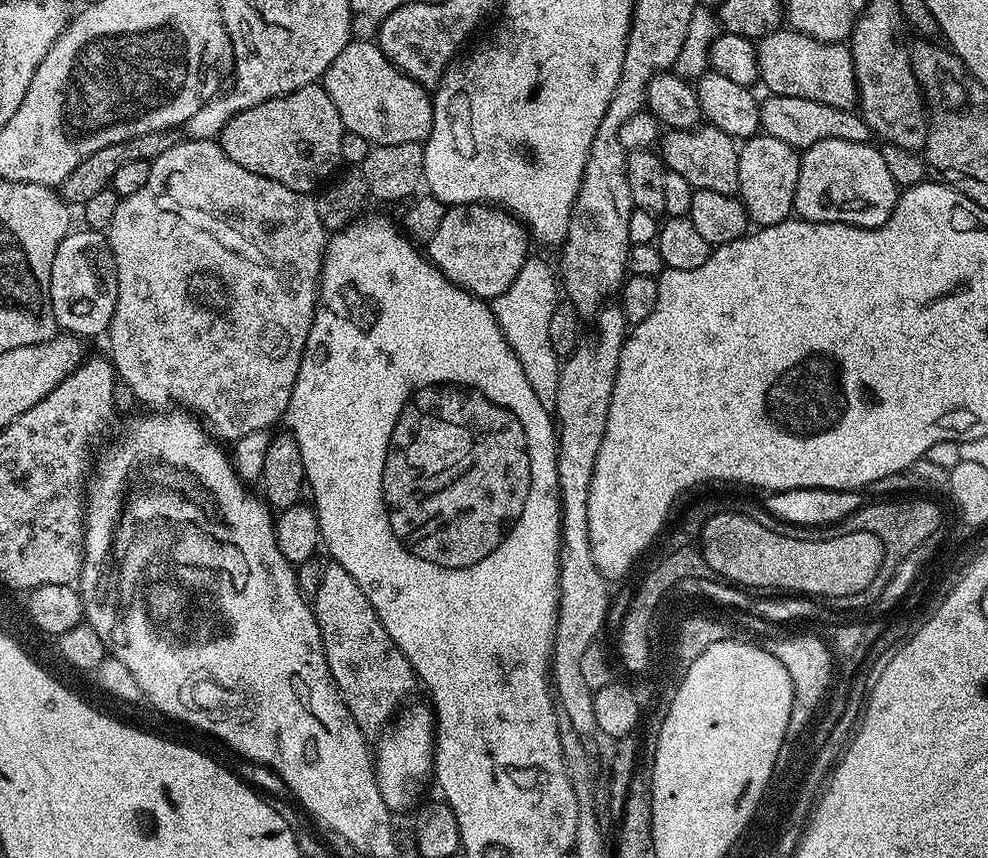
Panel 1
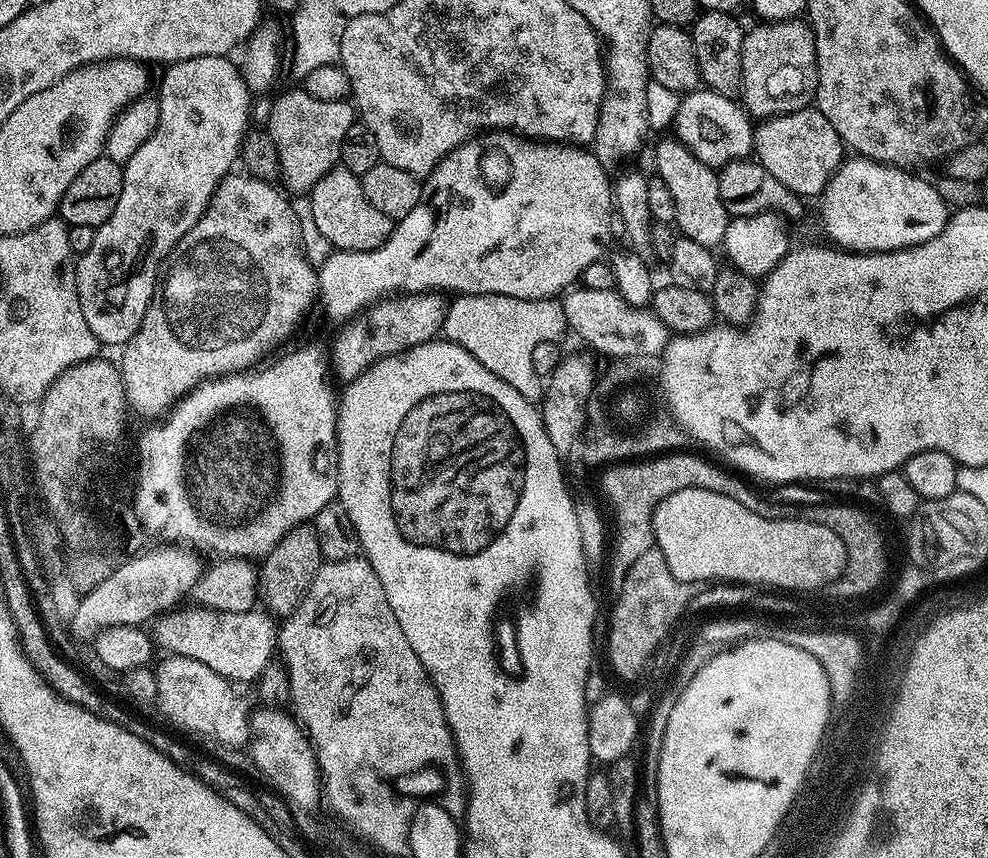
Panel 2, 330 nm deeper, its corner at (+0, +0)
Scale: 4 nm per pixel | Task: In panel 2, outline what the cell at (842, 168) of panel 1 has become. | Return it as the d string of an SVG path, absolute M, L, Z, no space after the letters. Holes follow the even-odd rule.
M848 158L825 186L819 197L820 216L824 219L824 228L835 245L850 252L897 252L903 248L918 246L938 238L948 222L950 209L942 202L935 183L923 180L920 174L912 170L893 168L890 164L879 164L877 160Z

